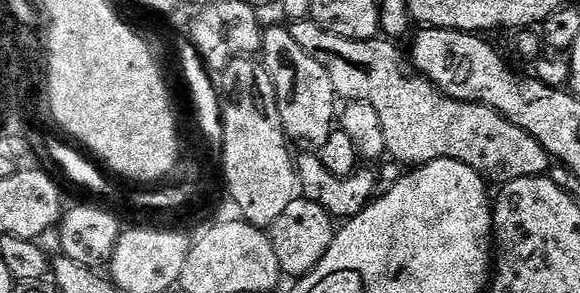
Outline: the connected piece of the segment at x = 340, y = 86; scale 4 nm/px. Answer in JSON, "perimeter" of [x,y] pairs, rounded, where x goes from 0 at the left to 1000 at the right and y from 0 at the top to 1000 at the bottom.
{"perimeter":[[[534,65],[510,72],[500,89],[505,133],[512,133],[517,160],[531,181],[553,229],[560,229],[567,273],[574,280],[579,334],[593,348],[621,345],[636,352],[647,369],[657,403],[657,433],[664,444],[666,532],[702,563],[695,570],[721,570],[738,563],[760,543],[793,549],[802,556],[845,628],[869,631],[905,604],[938,601],[950,570],[950,539],[945,532],[929,481],[919,474],[902,437],[891,433],[881,413],[864,396],[853,372],[834,358],[790,345],[784,334],[766,328],[753,294],[745,290],[733,263],[702,253],[703,225],[698,195],[688,184],[679,137],[648,133],[643,140],[610,140],[595,133],[588,119],[574,119],[564,99],[555,99]]]}

